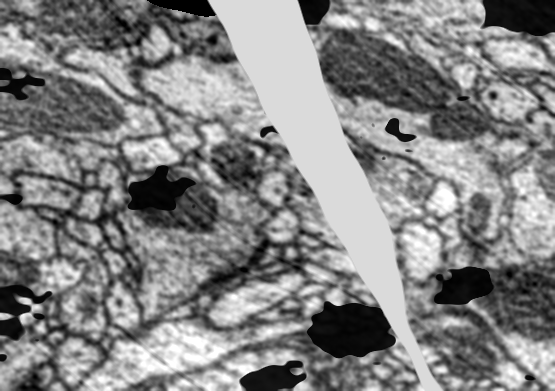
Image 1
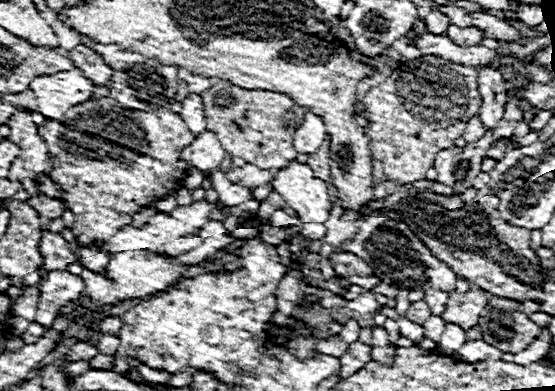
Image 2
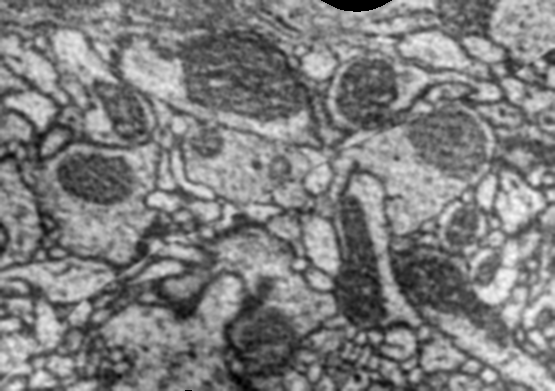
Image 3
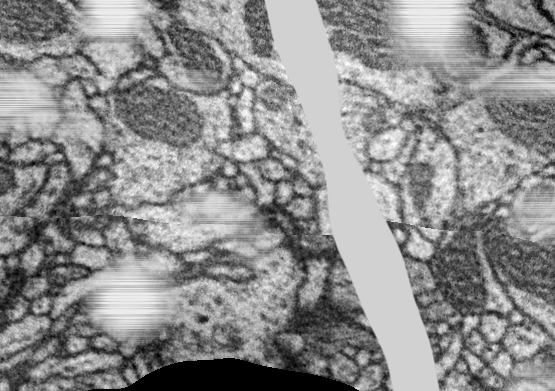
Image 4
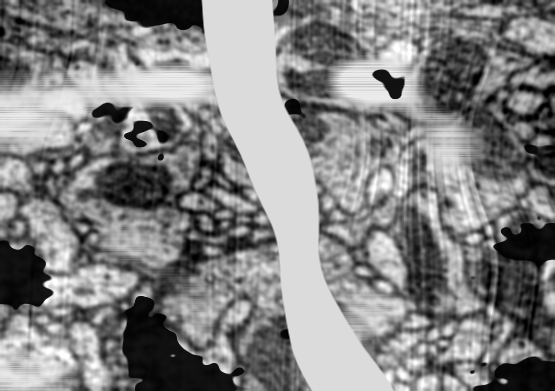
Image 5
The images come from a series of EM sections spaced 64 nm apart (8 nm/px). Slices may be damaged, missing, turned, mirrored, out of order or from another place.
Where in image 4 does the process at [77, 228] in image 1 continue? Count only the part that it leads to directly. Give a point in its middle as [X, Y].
[32, 151]

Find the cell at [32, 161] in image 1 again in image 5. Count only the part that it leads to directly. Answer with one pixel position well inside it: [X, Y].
[12, 174]

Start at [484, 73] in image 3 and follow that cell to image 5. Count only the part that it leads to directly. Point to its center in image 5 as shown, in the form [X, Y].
[541, 36]

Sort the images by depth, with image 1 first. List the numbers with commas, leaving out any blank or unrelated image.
1, 2, 4, 3, 5

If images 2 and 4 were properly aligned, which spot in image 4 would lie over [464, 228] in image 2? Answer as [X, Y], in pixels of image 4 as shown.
[531, 264]

